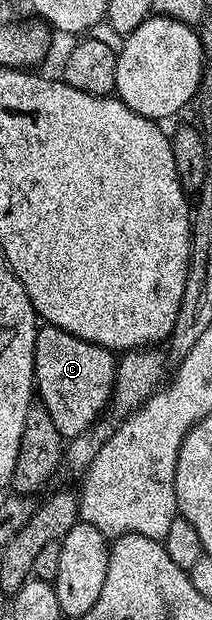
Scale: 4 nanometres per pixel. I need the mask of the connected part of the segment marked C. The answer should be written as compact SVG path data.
M42 324L35 339L33 376L40 404L51 415L62 438L87 431L106 410L116 379L117 361L108 349L87 343L54 325Z

